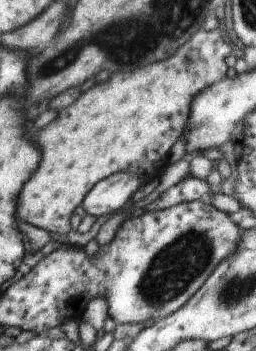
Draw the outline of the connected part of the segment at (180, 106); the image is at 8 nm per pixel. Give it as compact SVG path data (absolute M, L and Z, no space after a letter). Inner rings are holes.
M219 28L213 31L199 29L169 59L139 67L135 71L113 73L107 81L83 93L73 105L63 109L61 115L51 125L47 125L37 133L43 159L39 169L25 183L19 195L19 205L17 205L19 217L37 227L43 227L49 233L67 235L72 229L70 217L73 211L98 181L117 172L136 174L141 183L160 177L163 169L170 163L171 147L182 136L192 99L198 96L203 88L216 84L226 76L225 57L228 55L231 55L231 47L223 39L223 33Z

